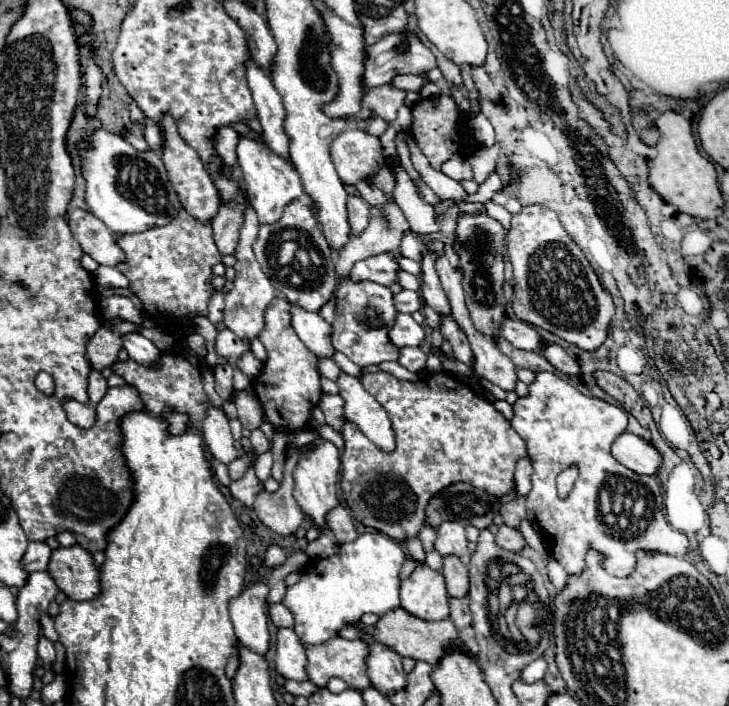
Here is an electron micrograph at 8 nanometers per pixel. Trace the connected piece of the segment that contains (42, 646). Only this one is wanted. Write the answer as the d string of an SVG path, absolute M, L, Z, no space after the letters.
M43 635L39 637L39 645L37 645L37 655L41 657L43 663L53 663L55 661L55 647L49 639L45 639Z

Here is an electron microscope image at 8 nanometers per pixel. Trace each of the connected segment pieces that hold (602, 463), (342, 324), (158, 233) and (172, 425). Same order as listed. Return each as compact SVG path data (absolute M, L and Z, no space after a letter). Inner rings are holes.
M539 371L535 375L535 381L529 385L529 393L525 397L519 397L513 403L513 419L511 425L519 433L519 437L527 443L527 455L533 463L533 489L527 495L527 519L531 521L533 529L541 535L543 543L547 545L547 551L565 567L567 573L581 573L585 567L585 551L589 547L601 551L607 555L607 561L603 563L609 573L617 577L625 577L631 573L635 565L635 551L637 549L649 549L649 551L661 551L675 557L683 557L687 553L689 541L683 533L675 531L663 515L663 497L659 489L657 477L637 475L631 469L617 463L611 455L611 443L627 429L627 413L619 409L617 405L611 405L597 397L587 397L581 391L577 391L573 385L563 381L559 375L549 371ZM569 465L579 465L579 477L575 481L573 491L563 501L557 495L555 479L557 475L567 469ZM619 487L623 487L623 497L617 499ZM615 501L623 501L621 507L613 507Z
M347 279L337 289L337 307L331 343L337 351L347 355L357 365L377 365L381 361L397 361L399 349L389 341L387 331L395 317L393 293L379 283L353 283Z
M181 209L171 223L143 233L119 235L115 243L125 253L125 261L115 267L129 279L129 291L141 299L143 311L153 311L157 323L183 329L193 317L207 315L207 303L213 293L211 269L221 261L209 223L201 223Z
M165 411L165 417L169 419L169 431L171 433L183 433L187 429L187 417L181 415L181 413L167 413Z

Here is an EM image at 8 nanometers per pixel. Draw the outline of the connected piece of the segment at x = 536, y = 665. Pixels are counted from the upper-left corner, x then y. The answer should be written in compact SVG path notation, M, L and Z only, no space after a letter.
M541 657L541 659L529 663L529 665L523 669L523 673L521 673L519 679L521 679L523 683L535 683L535 681L541 681L541 679L543 679L545 671L547 671L547 663L545 663L545 659Z

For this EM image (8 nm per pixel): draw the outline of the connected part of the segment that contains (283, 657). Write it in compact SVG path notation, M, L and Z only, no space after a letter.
M279 629L277 633L277 653L275 653L275 671L283 679L307 681L307 655L293 629Z

